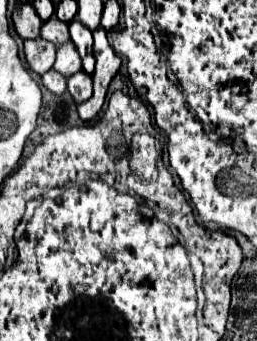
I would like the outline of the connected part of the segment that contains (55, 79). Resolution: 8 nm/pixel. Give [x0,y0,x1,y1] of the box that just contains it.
[43,69,67,95]

